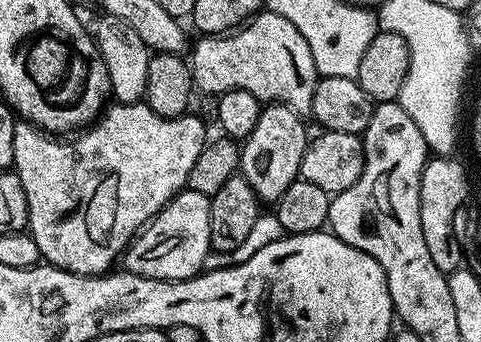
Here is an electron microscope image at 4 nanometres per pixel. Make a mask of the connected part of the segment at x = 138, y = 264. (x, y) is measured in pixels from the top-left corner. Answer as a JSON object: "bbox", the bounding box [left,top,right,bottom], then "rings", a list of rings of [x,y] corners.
{"bbox":[123,187,210,281],"rings":[[[186,187],[176,197],[172,197],[129,242],[129,247],[123,254],[124,268],[147,279],[182,281],[195,277],[202,272],[204,265],[201,264],[204,263],[205,256],[210,256],[210,235],[209,198]]]}

